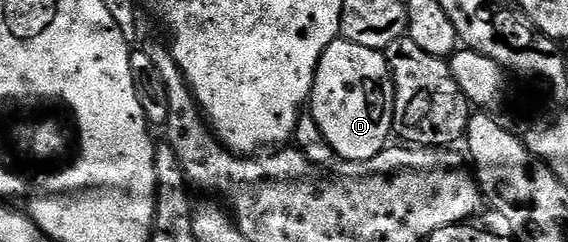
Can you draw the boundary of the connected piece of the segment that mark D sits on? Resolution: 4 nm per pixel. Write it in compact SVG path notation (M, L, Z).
M337 37L326 52L322 52L312 85L310 115L318 128L322 128L322 136L326 136L330 148L334 148L337 159L345 162L370 160L370 156L378 156L378 152L389 145L393 137L395 99L392 73L381 51L362 48L362 44Z

